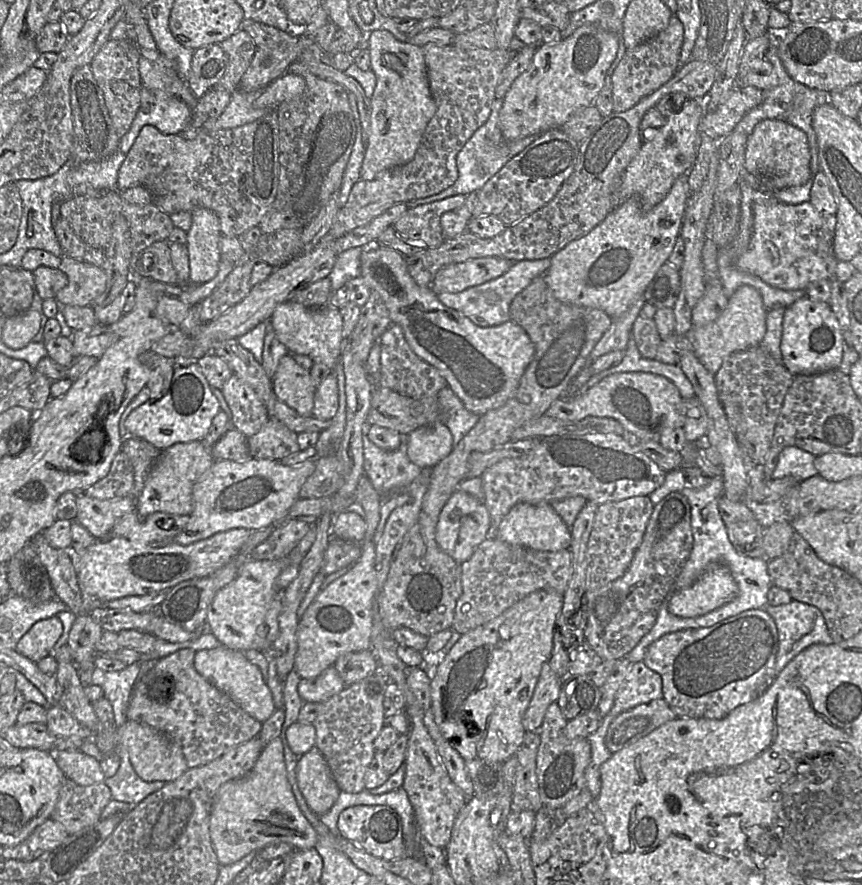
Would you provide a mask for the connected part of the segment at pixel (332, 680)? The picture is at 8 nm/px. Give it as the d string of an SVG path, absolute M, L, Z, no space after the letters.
M332 665L320 675L304 678L299 681L297 691L301 699L306 702L319 704L346 688L338 671Z

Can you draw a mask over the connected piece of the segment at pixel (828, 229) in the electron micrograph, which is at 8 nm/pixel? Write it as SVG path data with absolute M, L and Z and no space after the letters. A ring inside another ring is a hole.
M776 197L755 201L752 210L753 228L749 245L735 263L739 270L759 277L769 286L783 290L803 290L814 281L835 278L834 273L838 263L833 251L835 214L820 213L809 202L786 204Z

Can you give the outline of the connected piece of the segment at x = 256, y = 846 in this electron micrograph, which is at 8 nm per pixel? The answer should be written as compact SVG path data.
M280 737L264 747L246 776L220 786L210 812L209 831L221 866L233 864L273 843L287 843L298 851L315 847L317 833L297 804L287 777Z

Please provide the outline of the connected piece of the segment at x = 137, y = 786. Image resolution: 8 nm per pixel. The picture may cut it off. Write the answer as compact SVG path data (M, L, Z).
M116 744L114 754L120 758L117 772L104 780L110 788L112 800L136 806L147 796L161 789L166 782L142 780L134 771L125 747Z

